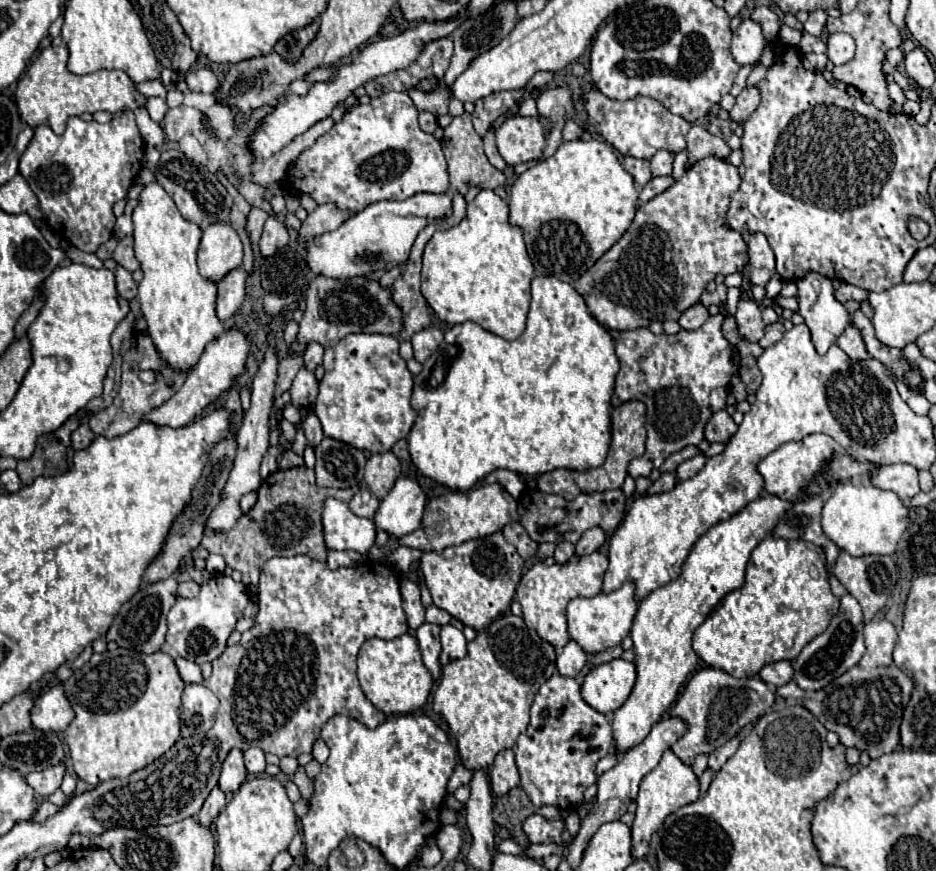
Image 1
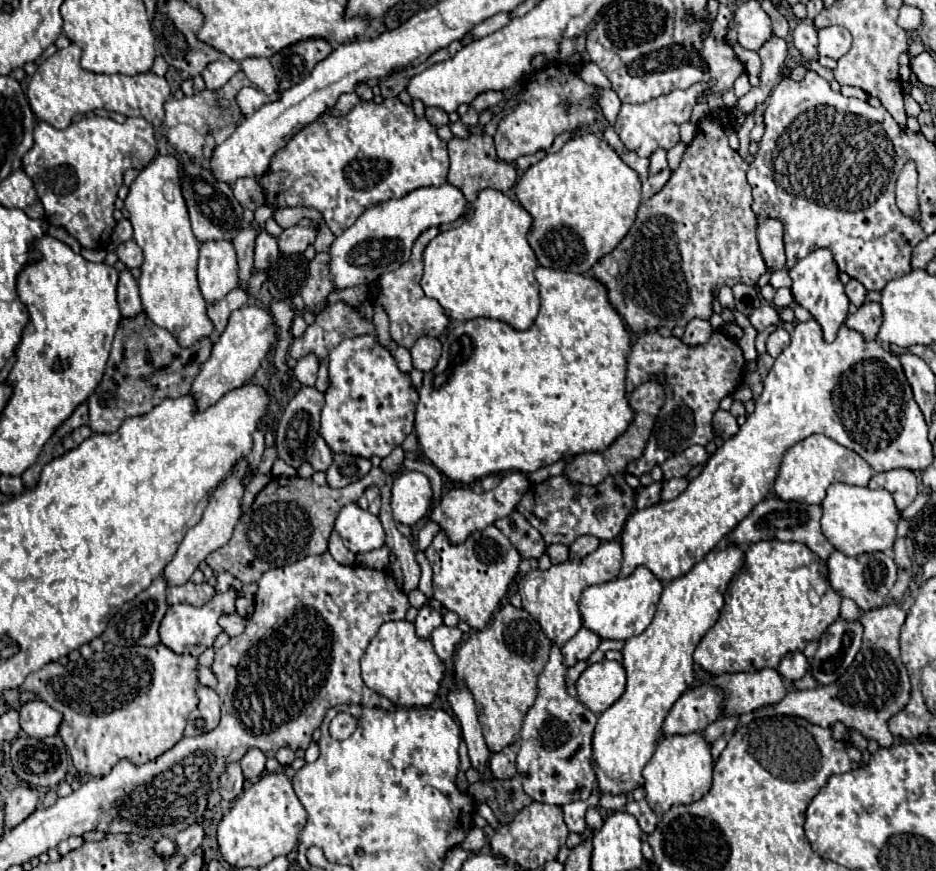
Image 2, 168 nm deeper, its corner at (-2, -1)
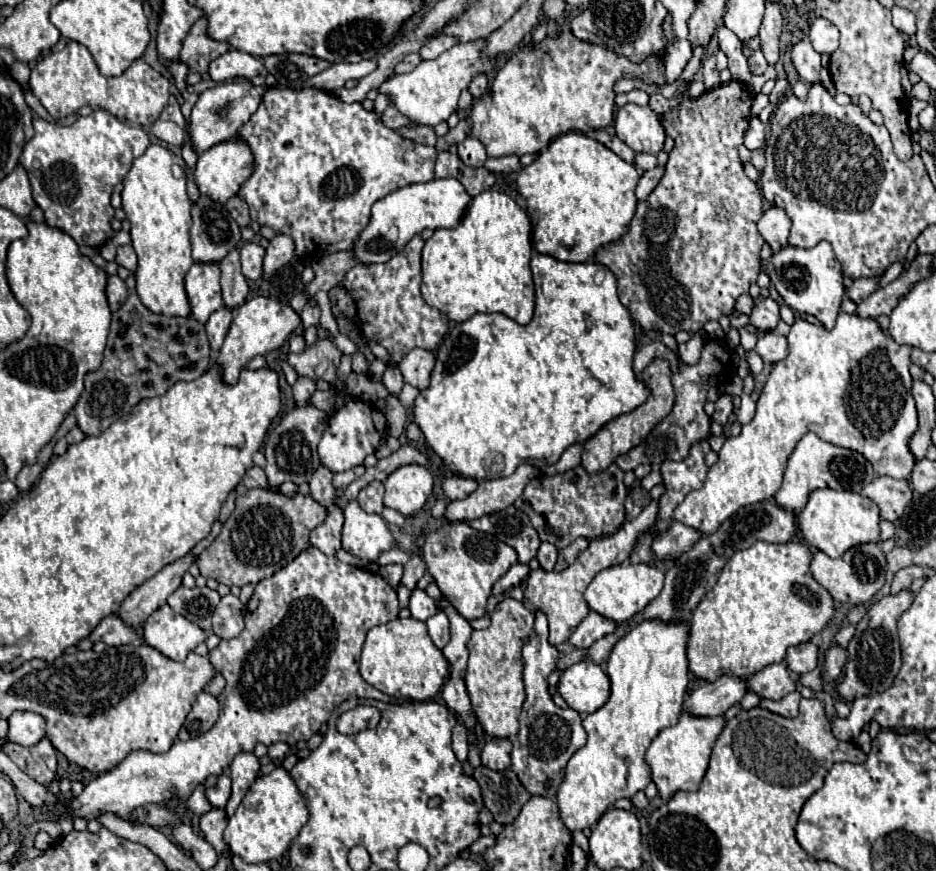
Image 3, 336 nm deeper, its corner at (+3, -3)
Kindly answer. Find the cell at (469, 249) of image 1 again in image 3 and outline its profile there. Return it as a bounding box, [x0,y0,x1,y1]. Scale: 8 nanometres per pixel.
[423,189,535,325]

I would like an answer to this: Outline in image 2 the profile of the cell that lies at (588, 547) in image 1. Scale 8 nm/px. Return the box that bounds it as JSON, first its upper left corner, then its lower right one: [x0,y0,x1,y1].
[570,535,600,561]

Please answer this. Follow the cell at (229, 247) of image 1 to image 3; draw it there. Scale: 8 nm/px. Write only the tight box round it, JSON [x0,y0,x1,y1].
[185,263,223,323]

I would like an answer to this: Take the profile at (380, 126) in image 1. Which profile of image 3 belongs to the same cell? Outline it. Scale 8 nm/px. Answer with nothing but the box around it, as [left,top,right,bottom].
[237,87,435,257]

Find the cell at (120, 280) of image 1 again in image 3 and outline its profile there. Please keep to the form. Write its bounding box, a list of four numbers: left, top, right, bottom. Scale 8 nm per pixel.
[107,275,127,311]

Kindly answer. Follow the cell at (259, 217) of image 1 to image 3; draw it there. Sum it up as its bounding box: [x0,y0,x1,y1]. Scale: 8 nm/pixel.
[219,249,249,309]

